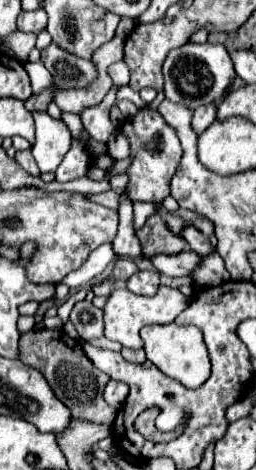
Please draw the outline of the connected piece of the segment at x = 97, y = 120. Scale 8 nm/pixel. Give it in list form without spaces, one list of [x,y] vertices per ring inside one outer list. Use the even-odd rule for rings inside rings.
[[[113,86],[99,106],[87,108],[81,116],[83,126],[89,132],[89,136],[95,138],[97,142],[103,142],[103,144],[109,140],[111,132],[115,130],[115,126],[109,120],[109,108],[117,102],[117,90],[119,90],[119,86]]]

